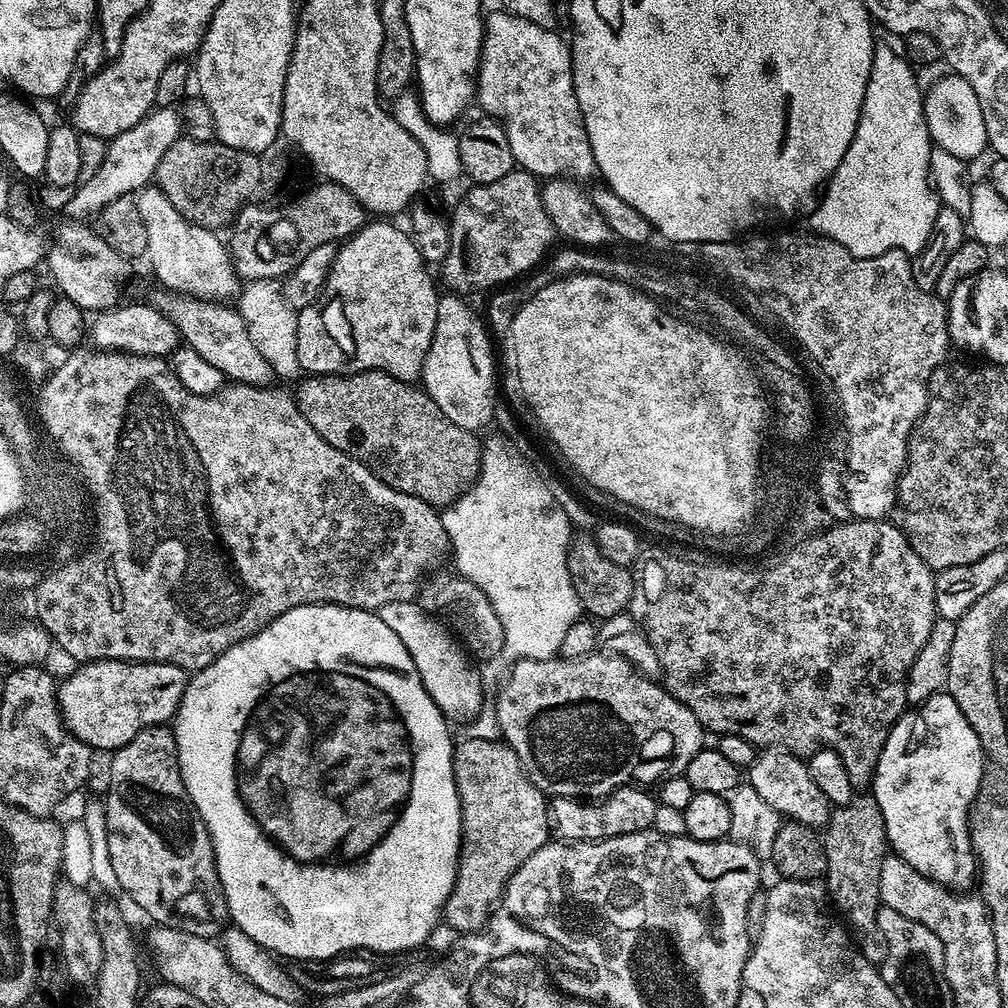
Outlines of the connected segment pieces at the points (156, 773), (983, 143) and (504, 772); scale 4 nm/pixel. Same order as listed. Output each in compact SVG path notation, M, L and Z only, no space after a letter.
M157 726L142 730L126 746L117 748L111 753L112 769L108 772L108 797L103 797L105 824L108 827L111 865L114 866L115 877L120 883L120 891L124 896L128 895L150 919L156 920L157 925L165 928L177 928L186 934L198 934L199 936L215 937L229 923L228 903L224 897L224 887L218 878L218 866L216 855L212 845L212 836L208 833L207 826L202 822L198 810L192 805L192 799L188 796L186 786L182 782L180 763L176 753L176 734L171 727Z
M950 72L948 76L934 83L925 91L924 95L924 117L927 122L927 130L936 148L944 149L948 154L965 162L971 162L978 157L988 146L988 135L986 134L985 118L982 117L981 103L974 88L960 75Z
M496 738L465 739L455 745L452 753L454 782L460 799L460 865L442 913L443 923L448 923L456 934L486 928L512 875L530 854L550 840L549 801L524 773L518 754Z

